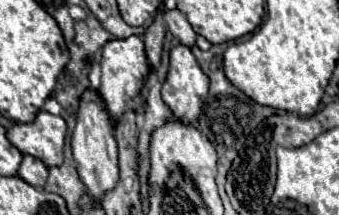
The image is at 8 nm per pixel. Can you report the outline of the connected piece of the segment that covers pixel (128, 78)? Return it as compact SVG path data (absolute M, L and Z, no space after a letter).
M130 35L126 39L108 41L102 47L100 67L102 67L102 85L100 85L98 93L104 99L112 121L116 121L116 115L124 113L124 109L138 109L138 95L140 95L144 81L148 77L148 71L150 71L146 65L142 35Z

